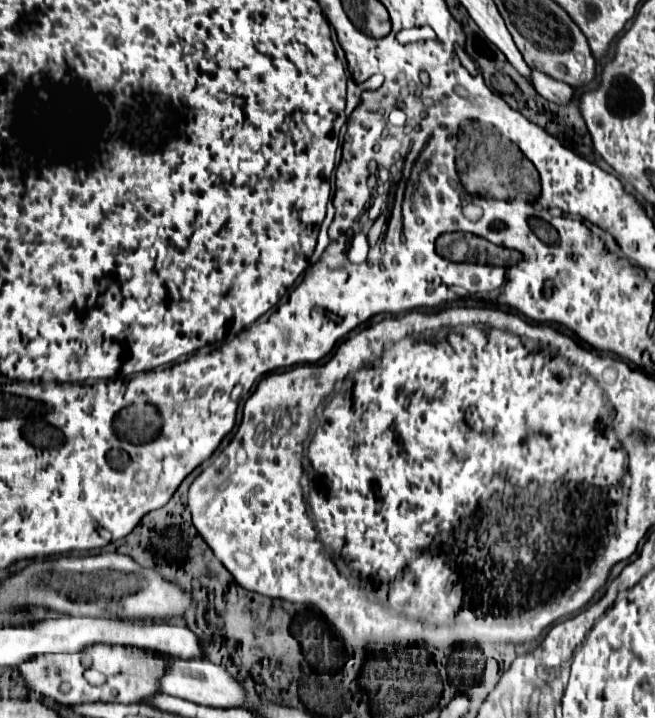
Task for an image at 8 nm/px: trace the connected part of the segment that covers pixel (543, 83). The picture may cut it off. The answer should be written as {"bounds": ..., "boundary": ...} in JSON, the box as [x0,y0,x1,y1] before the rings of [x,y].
{"bounds":[530,69,574,103],"boundary":[[[532,69],[530,77],[532,77],[534,89],[536,89],[544,99],[548,99],[548,101],[552,101],[552,103],[568,103],[570,97],[572,97],[572,93],[574,93],[568,83],[558,81],[558,79],[542,73],[540,69]]]}

